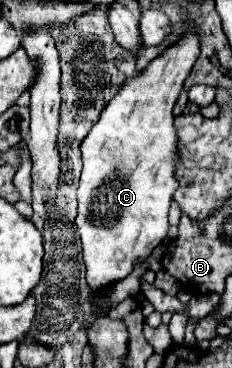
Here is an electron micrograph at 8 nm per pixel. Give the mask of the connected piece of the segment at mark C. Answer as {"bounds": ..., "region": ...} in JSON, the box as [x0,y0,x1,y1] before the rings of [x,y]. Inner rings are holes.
{"bounds":[76,32,198,296],"region":[[[190,32],[178,44],[170,46],[162,56],[152,60],[142,74],[126,80],[126,84],[108,102],[100,120],[94,124],[80,146],[84,168],[78,188],[76,230],[82,242],[86,282],[92,296],[108,292],[114,282],[126,278],[132,268],[142,264],[142,260],[152,254],[152,250],[164,240],[168,232],[168,208],[172,202],[172,194],[178,188],[178,182],[174,178],[174,150],[178,146],[178,138],[174,130],[172,108],[184,88],[184,80],[190,74],[194,60],[198,58],[198,52],[198,36]]]}

